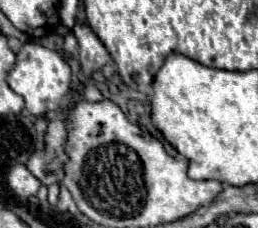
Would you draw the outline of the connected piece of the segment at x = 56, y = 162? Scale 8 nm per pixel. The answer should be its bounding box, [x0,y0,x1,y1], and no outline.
[27,113,67,187]

